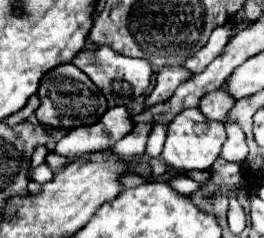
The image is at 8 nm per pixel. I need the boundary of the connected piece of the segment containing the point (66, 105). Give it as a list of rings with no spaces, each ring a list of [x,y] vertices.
[[[64,64],[60,68],[50,70],[40,82],[38,98],[40,98],[40,108],[36,110],[36,118],[40,124],[52,126],[52,128],[72,130],[78,126],[90,126],[94,122],[98,122],[104,116],[104,112],[108,110],[106,96],[74,64]]]

